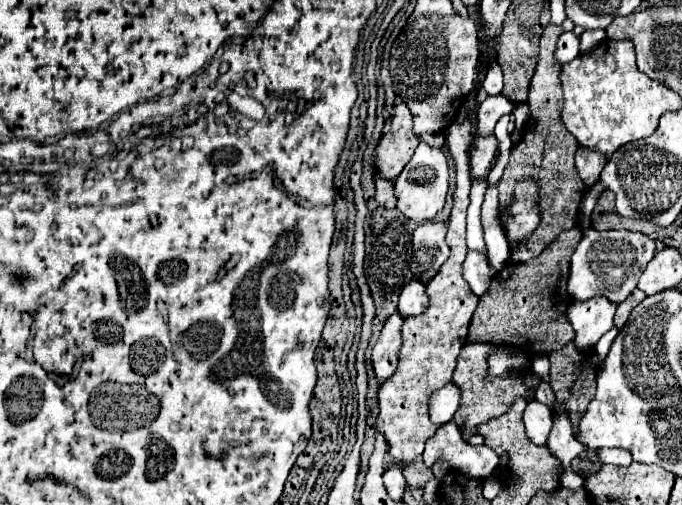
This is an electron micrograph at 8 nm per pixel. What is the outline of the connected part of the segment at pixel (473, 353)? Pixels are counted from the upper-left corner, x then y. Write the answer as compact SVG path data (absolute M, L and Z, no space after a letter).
M464 344L458 356L458 366L454 370L454 384L462 390L462 402L460 408L454 416L456 426L462 430L464 440L468 440L474 434L474 428L498 418L500 414L508 412L508 406L514 404L516 398L524 398L526 402L534 400L534 392L538 388L538 384L542 382L542 378L538 374L532 372L530 366L526 368L512 368L506 374L502 374L496 380L486 380L488 376L488 356L490 356L492 344Z

